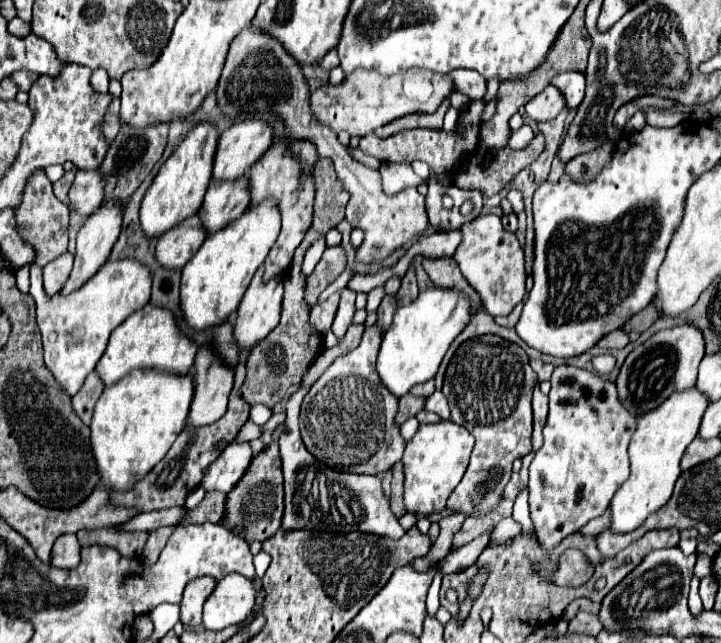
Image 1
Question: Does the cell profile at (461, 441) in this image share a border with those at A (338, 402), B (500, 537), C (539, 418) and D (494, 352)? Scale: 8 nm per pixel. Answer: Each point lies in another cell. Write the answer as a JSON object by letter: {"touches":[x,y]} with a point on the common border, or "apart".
{"A":{"touches":[404,450]},"B":"apart","C":"apart","D":{"touches":[469,457]}}

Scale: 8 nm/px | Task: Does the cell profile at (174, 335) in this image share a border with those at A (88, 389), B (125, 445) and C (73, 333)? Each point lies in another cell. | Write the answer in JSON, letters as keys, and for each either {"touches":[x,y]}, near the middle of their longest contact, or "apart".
{"A":{"touches":[100,377]},"B":{"touches":[148,368]},"C":{"touches":[114,329]}}

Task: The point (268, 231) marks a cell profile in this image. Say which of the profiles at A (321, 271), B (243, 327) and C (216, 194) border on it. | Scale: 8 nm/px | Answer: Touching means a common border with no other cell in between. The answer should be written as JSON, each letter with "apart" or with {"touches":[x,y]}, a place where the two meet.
{"A":"apart","B":{"touches":[246,289]},"C":{"touches":[231,221]}}

